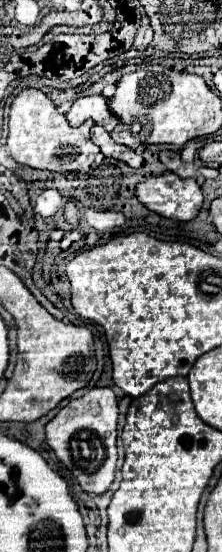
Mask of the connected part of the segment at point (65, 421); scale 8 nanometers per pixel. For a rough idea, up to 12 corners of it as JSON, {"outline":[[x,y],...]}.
{"outline":[[110,387],[72,399],[46,443],[82,491],[116,475],[118,399]]}

